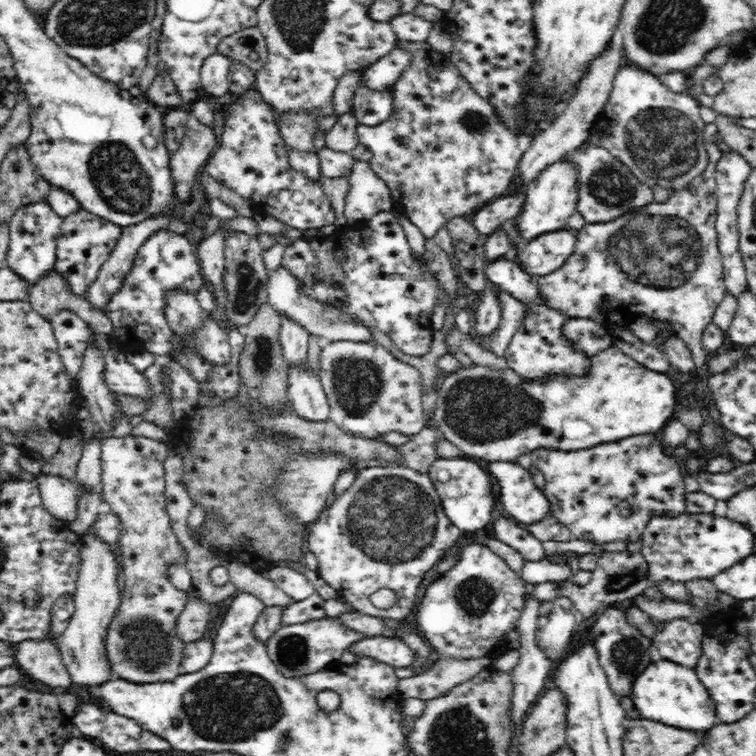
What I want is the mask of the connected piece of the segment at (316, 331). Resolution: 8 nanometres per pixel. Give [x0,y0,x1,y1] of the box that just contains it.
[267,267,374,342]

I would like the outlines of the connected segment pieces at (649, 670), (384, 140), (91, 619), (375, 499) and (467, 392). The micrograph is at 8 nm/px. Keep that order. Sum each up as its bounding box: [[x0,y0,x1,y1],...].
[[631,659,720,733],[356,40,531,239],[56,533,122,687],[306,464,464,622],[430,344,678,463]]

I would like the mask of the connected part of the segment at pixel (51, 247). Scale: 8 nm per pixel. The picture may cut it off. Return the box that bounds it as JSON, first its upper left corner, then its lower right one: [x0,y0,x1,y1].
[6,201,63,290]

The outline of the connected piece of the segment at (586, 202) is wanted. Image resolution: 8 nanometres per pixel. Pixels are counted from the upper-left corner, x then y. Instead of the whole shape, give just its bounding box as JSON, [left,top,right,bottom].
[562,140,653,224]

